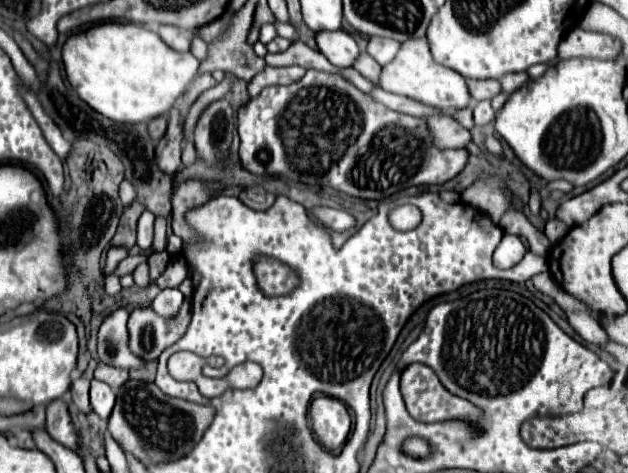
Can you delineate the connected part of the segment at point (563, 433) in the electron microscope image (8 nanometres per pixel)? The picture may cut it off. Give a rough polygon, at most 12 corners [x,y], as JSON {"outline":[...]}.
{"outline":[[584,410],[562,418],[530,418],[522,440],[558,448],[584,440]]}

